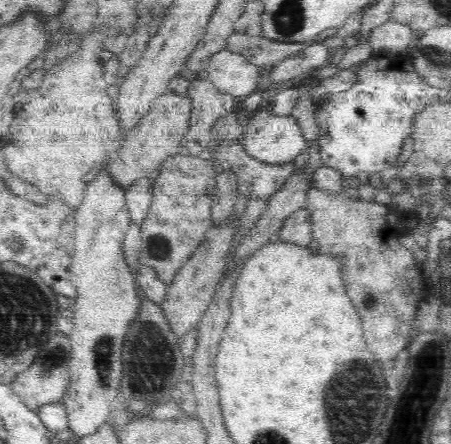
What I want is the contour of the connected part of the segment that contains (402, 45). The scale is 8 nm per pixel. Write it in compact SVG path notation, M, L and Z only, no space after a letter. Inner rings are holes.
M390 21L369 32L369 44L373 57L391 57L409 55L409 44L418 36L407 25Z

